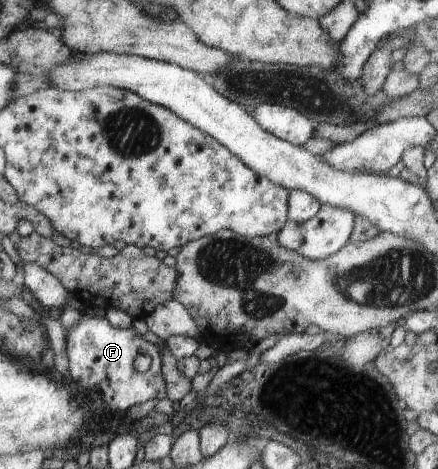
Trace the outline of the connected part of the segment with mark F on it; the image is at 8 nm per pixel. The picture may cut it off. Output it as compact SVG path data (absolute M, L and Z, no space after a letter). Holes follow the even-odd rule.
M84 314L69 329L65 343L65 355L70 363L70 377L74 380L74 387L88 390L97 388L104 400L104 413L126 412L134 405L167 396L159 347L148 343L143 334L138 334L132 327L116 329L105 317ZM138 355L148 355L152 360L150 369L145 373L138 373L134 369Z

